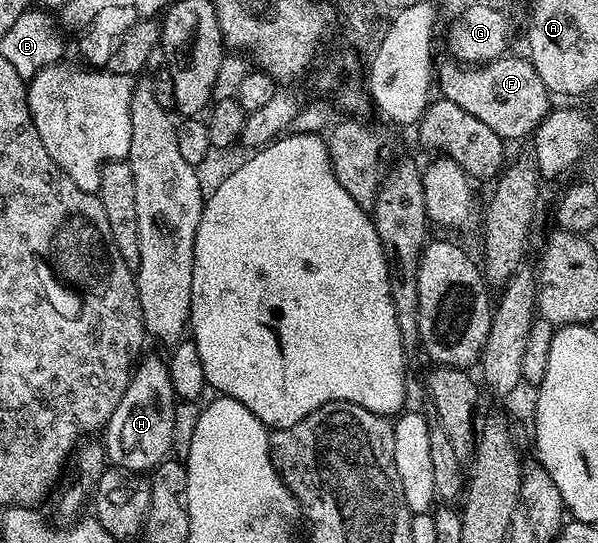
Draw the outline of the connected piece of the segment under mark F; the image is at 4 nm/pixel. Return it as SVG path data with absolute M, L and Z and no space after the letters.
M506 53L499 59L493 59L489 63L480 65L466 65L460 61L452 62L445 63L442 67L440 64L436 68L435 83L438 88L441 86L440 94L447 101L455 101L455 105L459 105L459 109L467 109L467 113L471 113L471 117L479 117L479 121L483 121L483 125L495 129L495 133L500 139L512 141L512 139L521 139L524 135L532 136L536 132L537 126L549 116L550 93L543 85L543 81L539 81L539 73L535 73L528 58L516 59L512 53Z

